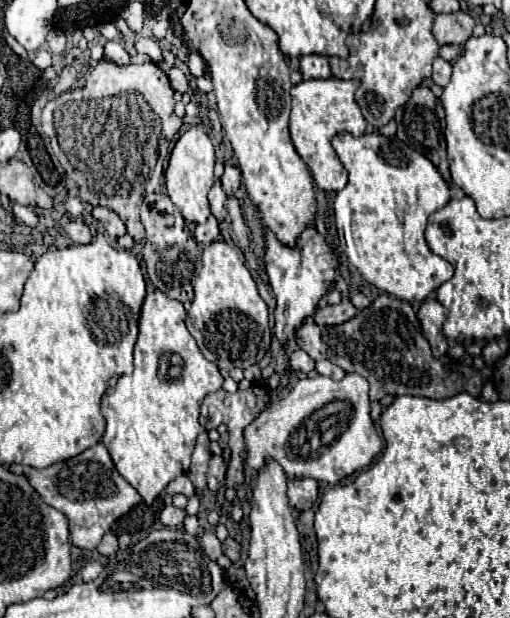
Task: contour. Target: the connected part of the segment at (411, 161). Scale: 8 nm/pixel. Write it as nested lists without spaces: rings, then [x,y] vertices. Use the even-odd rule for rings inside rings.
[[[344,132],[332,140],[332,146],[348,170],[348,184],[344,190],[337,192],[333,204],[336,226],[342,226],[342,244],[348,260],[358,268],[362,278],[376,288],[406,302],[422,302],[454,274],[452,264],[432,254],[424,240],[428,216],[448,204],[450,186],[426,156],[396,138],[386,138],[376,132],[356,138],[350,132]]]

